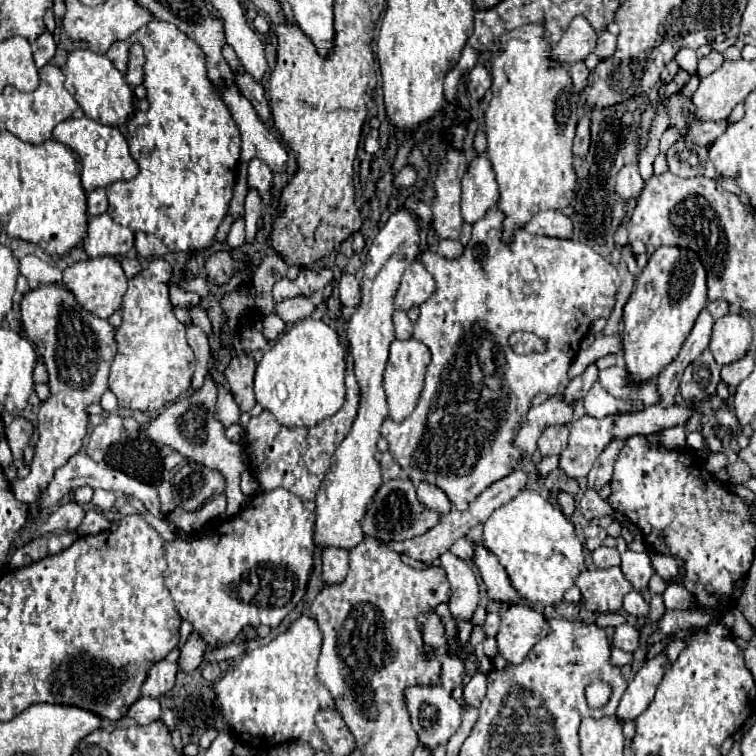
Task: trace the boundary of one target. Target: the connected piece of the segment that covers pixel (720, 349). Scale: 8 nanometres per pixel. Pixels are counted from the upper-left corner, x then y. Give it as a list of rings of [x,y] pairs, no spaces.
[[[726,314],[716,320],[710,350],[720,366],[732,364],[746,356],[752,344],[752,328],[740,314]]]

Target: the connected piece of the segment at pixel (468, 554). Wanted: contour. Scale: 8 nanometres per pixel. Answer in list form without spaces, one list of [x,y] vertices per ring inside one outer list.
[[[460,538],[450,546],[450,552],[456,554],[458,558],[462,558],[462,560],[472,560],[474,558],[474,544],[466,538]]]

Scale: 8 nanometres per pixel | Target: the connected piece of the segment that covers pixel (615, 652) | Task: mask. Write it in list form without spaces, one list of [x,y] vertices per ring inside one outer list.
[[[612,648],[612,650],[610,650],[610,664],[612,664],[612,666],[622,668],[622,666],[626,666],[626,664],[630,664],[630,662],[632,662],[632,654],[628,654],[628,652],[624,652],[624,650],[618,650],[618,648]]]

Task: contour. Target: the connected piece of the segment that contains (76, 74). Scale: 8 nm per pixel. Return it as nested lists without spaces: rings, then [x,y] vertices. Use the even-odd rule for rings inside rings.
[[[88,48],[70,52],[64,66],[64,74],[66,74],[66,82],[64,82],[66,90],[78,100],[84,114],[94,122],[104,126],[120,126],[134,112],[134,92],[106,56],[94,54]]]

